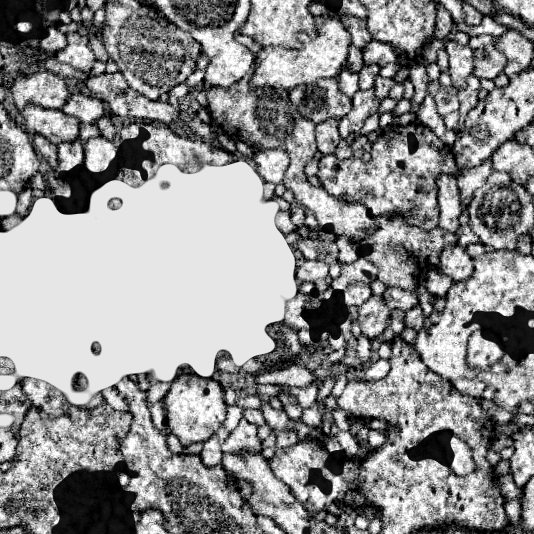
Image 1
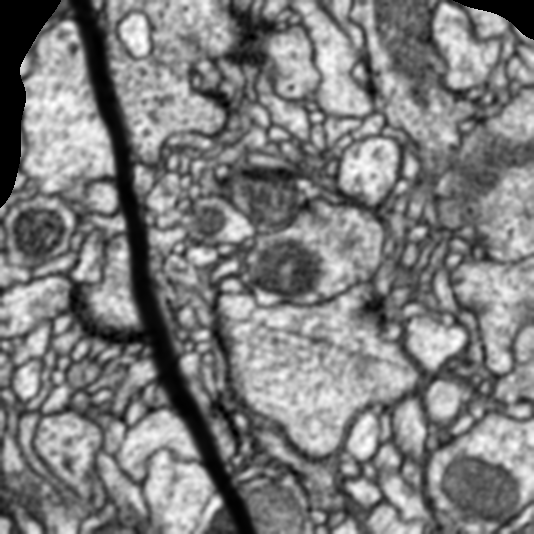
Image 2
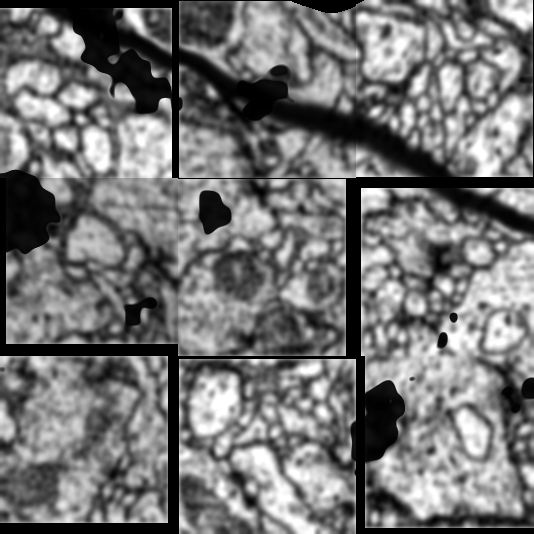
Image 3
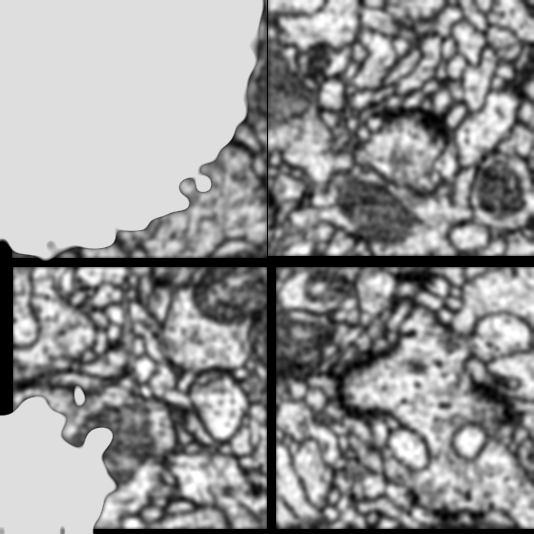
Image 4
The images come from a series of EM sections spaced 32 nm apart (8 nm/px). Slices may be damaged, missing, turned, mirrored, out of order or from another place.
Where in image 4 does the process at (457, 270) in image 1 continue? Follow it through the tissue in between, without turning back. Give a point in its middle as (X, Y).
(474, 238)

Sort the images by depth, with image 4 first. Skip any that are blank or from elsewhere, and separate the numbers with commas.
4, 2, 3, 1

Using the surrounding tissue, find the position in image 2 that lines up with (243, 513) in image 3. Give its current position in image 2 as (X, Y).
(376, 52)

